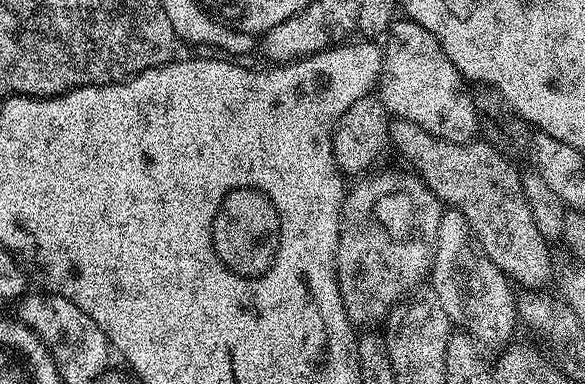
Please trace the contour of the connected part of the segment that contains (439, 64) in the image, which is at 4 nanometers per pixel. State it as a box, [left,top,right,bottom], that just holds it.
[379,18,479,143]

